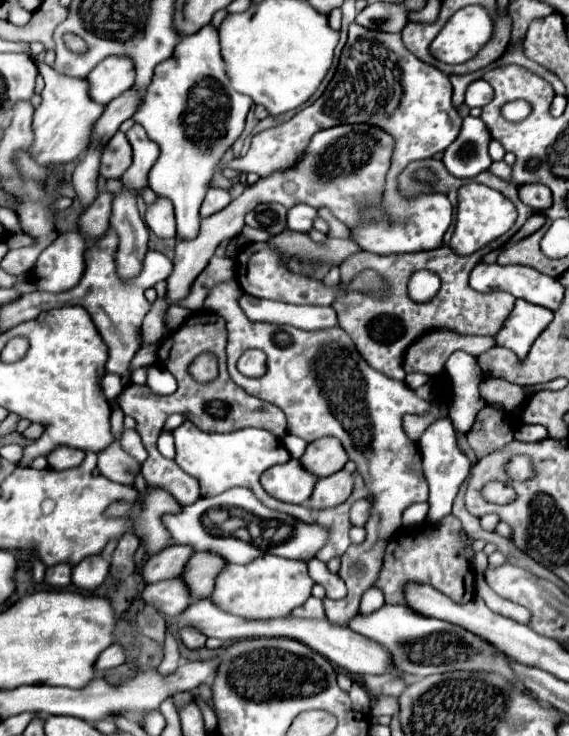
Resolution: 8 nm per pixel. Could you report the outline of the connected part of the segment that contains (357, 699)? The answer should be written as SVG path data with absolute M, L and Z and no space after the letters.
M355 683L349 691L349 697L351 697L351 707L353 711L359 711L359 713L369 713L369 705L371 705L371 697L369 693L359 685Z

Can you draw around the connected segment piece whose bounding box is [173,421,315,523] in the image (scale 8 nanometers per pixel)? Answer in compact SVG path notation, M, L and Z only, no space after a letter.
M185 421L185 425L173 429L173 437L175 437L175 463L189 473L191 477L195 477L201 485L201 495L205 497L213 497L219 495L231 487L247 487L255 493L255 497L269 509L277 509L281 513L289 513L291 517L297 517L297 521L309 521L315 523L311 517L311 509L301 505L301 507L291 507L289 503L281 503L273 497L269 497L263 487L259 485L259 477L265 469L279 465L279 463L287 463L291 457L287 453L287 449L267 431L263 429L239 429L233 433L203 433L199 431L191 421Z

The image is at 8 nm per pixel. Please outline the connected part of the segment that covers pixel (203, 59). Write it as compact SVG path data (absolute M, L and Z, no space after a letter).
M213 23L205 25L195 35L183 37L175 47L175 57L171 55L157 65L133 121L141 123L147 135L159 143L161 153L149 171L149 187L157 195L173 201L177 241L197 237L201 221L199 207L207 193L213 169L241 135L251 105L253 99L231 89L229 79L225 77L219 37Z

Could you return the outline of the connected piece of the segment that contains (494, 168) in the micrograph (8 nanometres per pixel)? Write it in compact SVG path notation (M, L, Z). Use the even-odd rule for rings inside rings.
M497 161L497 163L493 163L489 171L491 171L493 175L497 175L499 179L507 179L507 181L511 181L511 167L509 167L505 161Z

